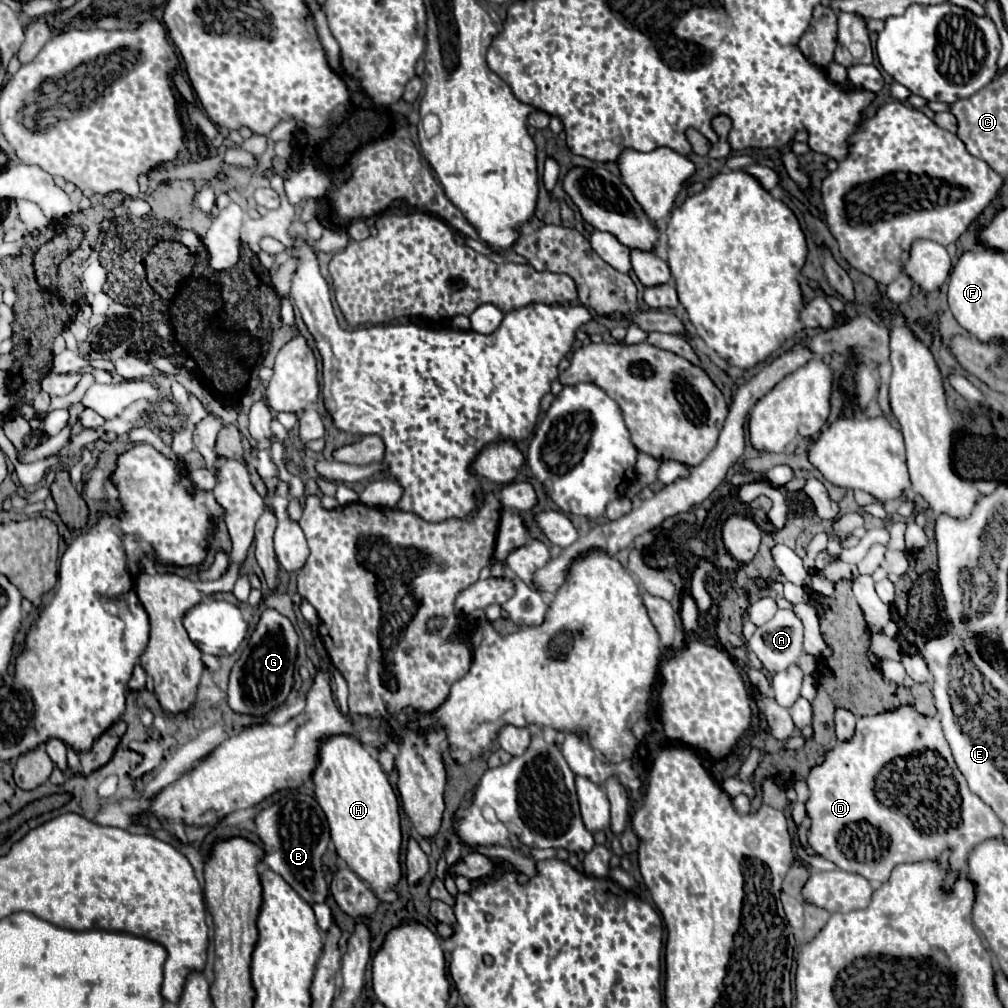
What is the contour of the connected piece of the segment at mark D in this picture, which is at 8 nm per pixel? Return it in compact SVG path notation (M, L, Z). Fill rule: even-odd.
M902 704L874 716L860 716L856 720L854 736L828 750L824 762L810 770L806 784L806 816L812 822L808 834L810 848L820 858L834 862L840 870L862 874L874 886L888 882L890 872L898 864L938 860L944 850L950 850L944 888L952 890L964 868L966 852L970 854L970 850L986 838L1002 836L998 816L974 792L970 792L962 772L954 764L940 718L924 716L912 704ZM926 748L936 756L924 756Z

